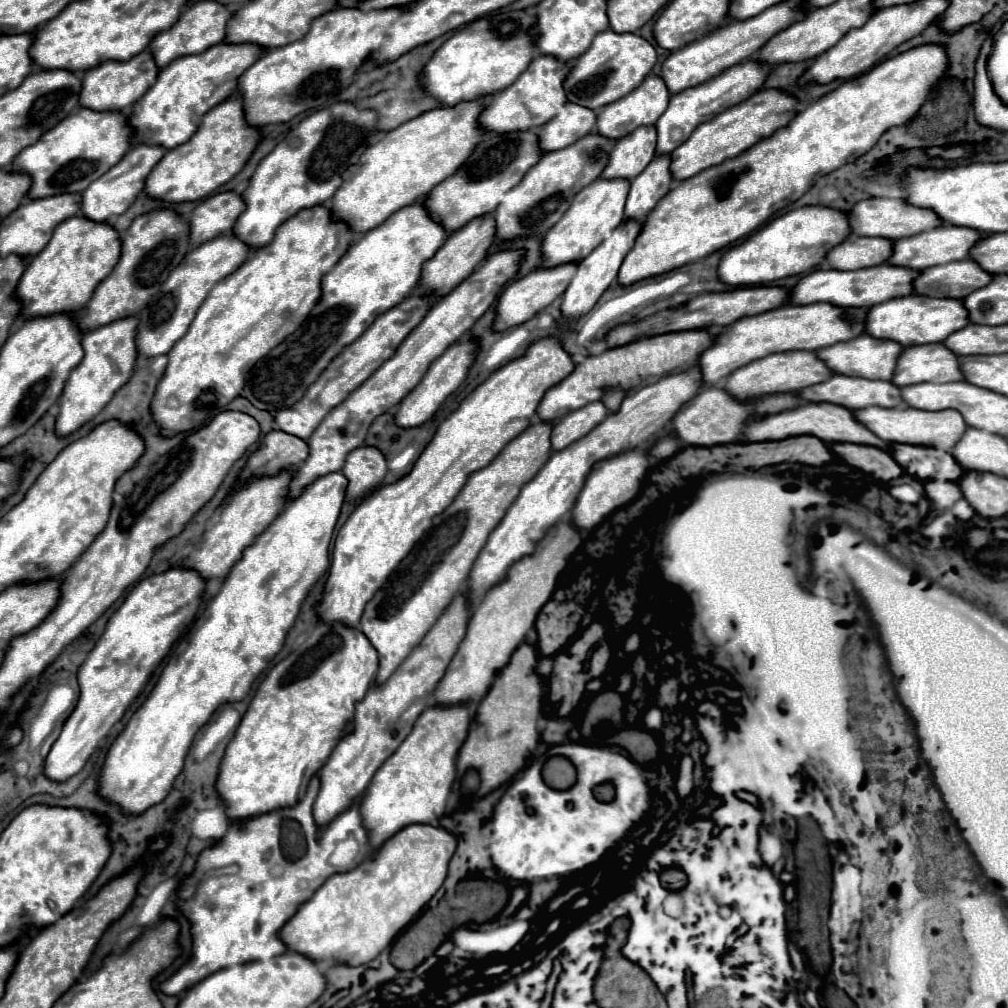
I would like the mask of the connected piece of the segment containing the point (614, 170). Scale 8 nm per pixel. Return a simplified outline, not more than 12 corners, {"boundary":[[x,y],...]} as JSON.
{"boundary":[[655,127],[615,141],[601,177],[633,181],[655,157]]}

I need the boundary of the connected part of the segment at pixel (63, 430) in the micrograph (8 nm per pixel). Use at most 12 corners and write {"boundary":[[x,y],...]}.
{"boundary":[[135,317],[83,333],[55,435],[91,421],[131,377]]}

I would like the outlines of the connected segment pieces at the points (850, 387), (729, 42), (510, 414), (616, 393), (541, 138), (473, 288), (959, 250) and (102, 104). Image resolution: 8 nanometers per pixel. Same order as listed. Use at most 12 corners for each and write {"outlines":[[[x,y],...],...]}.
{"outlines":[[[833,375],[797,393],[849,411],[903,407],[891,381]],[[791,1],[729,21],[671,51],[661,79],[671,95],[751,59],[803,17]],[[557,339],[491,377],[335,537],[319,621],[367,601],[573,367]],[[607,387],[601,401],[617,413],[627,391]],[[567,103],[537,131],[541,153],[591,133],[595,113]],[[499,251],[435,301],[363,385],[307,439],[285,503],[341,471],[397,405],[515,277]],[[951,225],[893,241],[887,263],[923,271],[967,257],[983,233]],[[149,51],[83,73],[79,103],[125,111],[155,83]]]}

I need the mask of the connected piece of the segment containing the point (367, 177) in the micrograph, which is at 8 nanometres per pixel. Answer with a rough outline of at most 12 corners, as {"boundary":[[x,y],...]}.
{"boundary":[[479,101],[385,133],[345,169],[331,221],[367,233],[423,199],[483,135]]}

